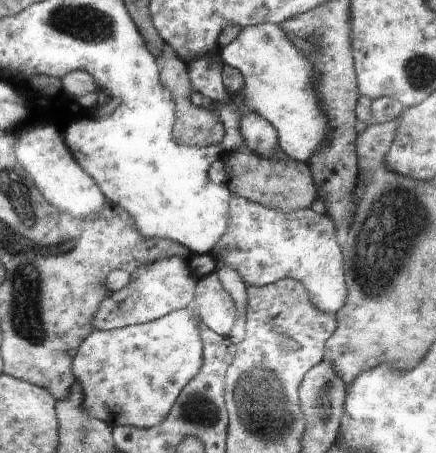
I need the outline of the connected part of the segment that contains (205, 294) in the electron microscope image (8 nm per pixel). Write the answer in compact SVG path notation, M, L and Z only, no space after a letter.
M216 271L199 278L193 305L207 328L225 336L231 332L239 317L247 318L249 314L248 300L242 307L238 307L231 294L221 285Z

